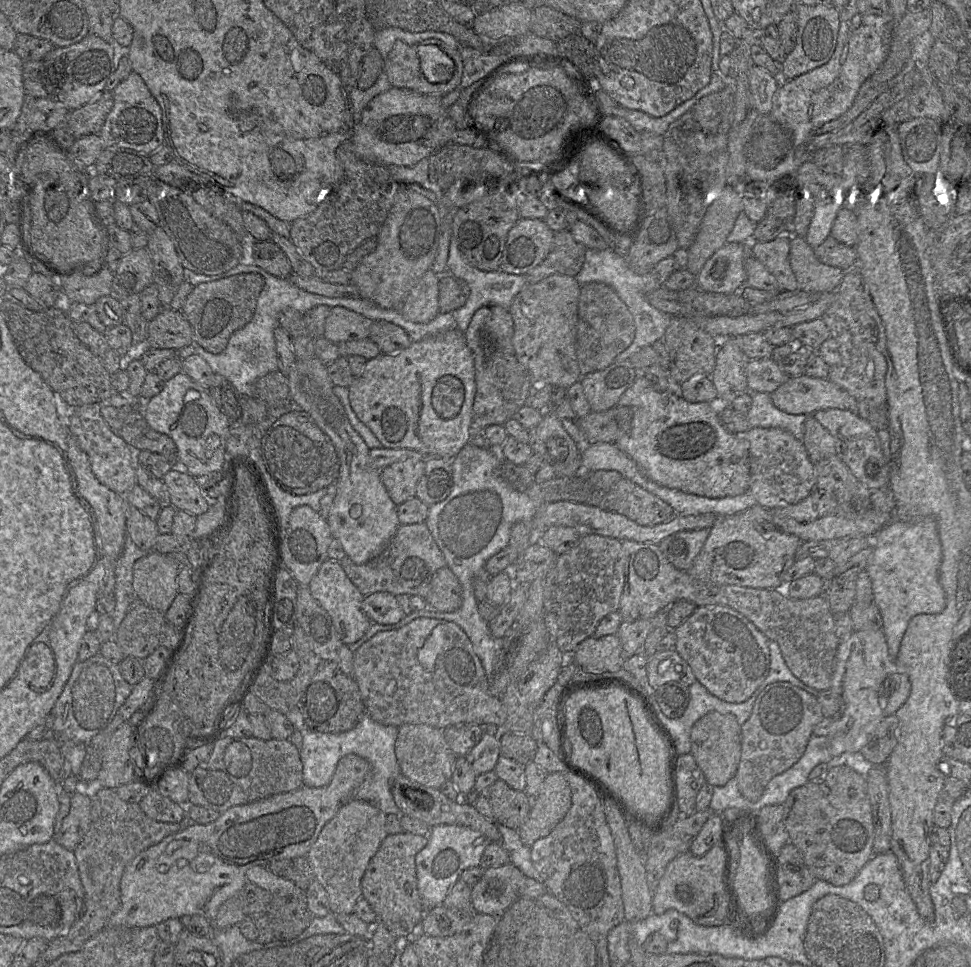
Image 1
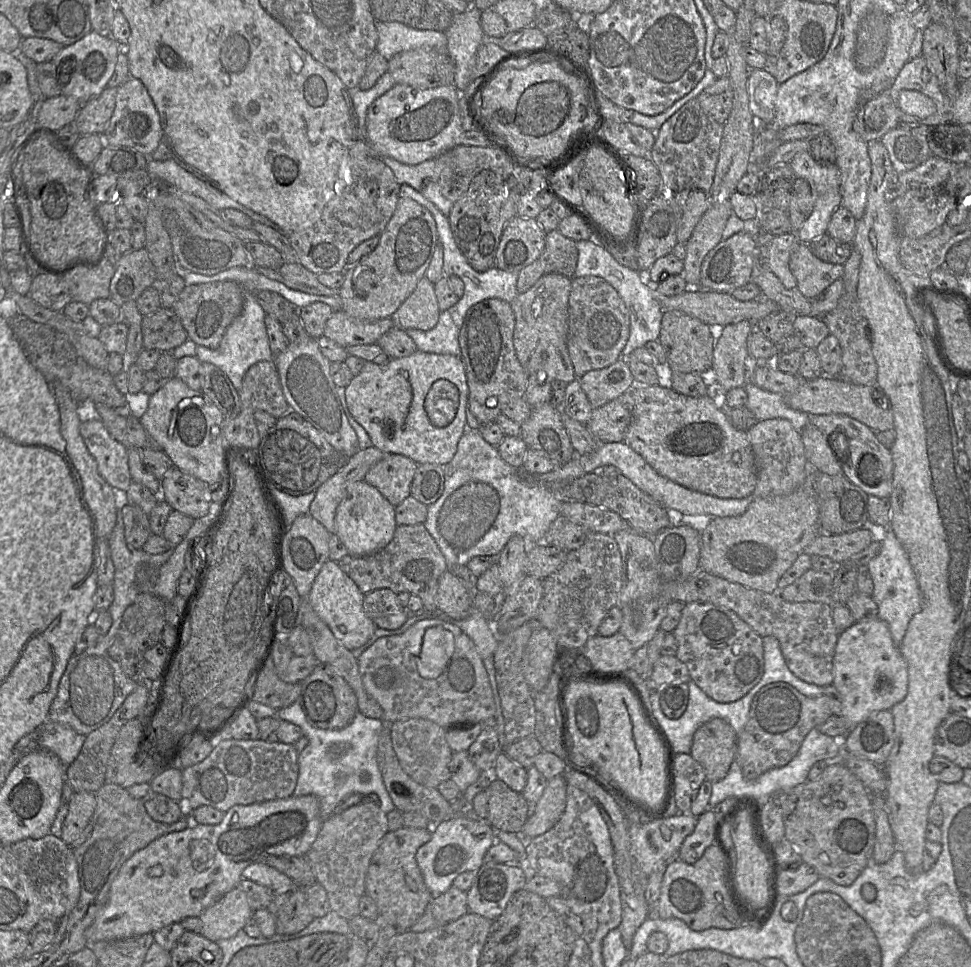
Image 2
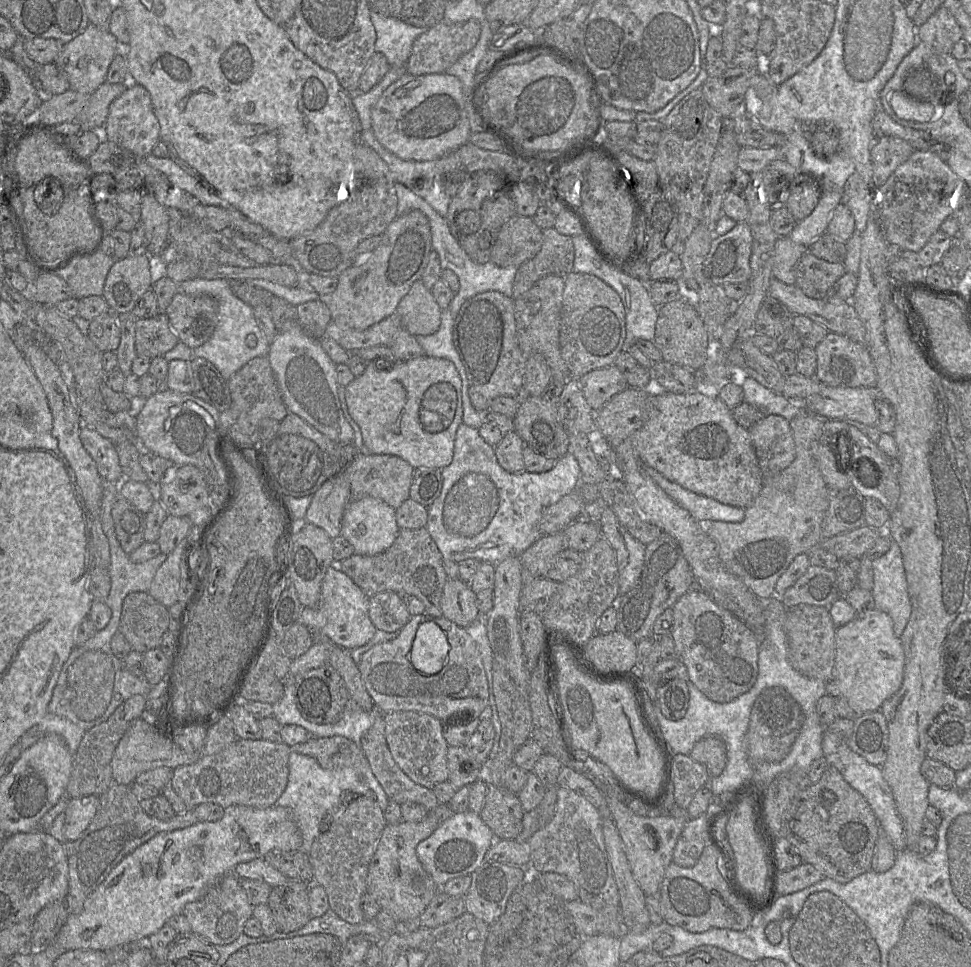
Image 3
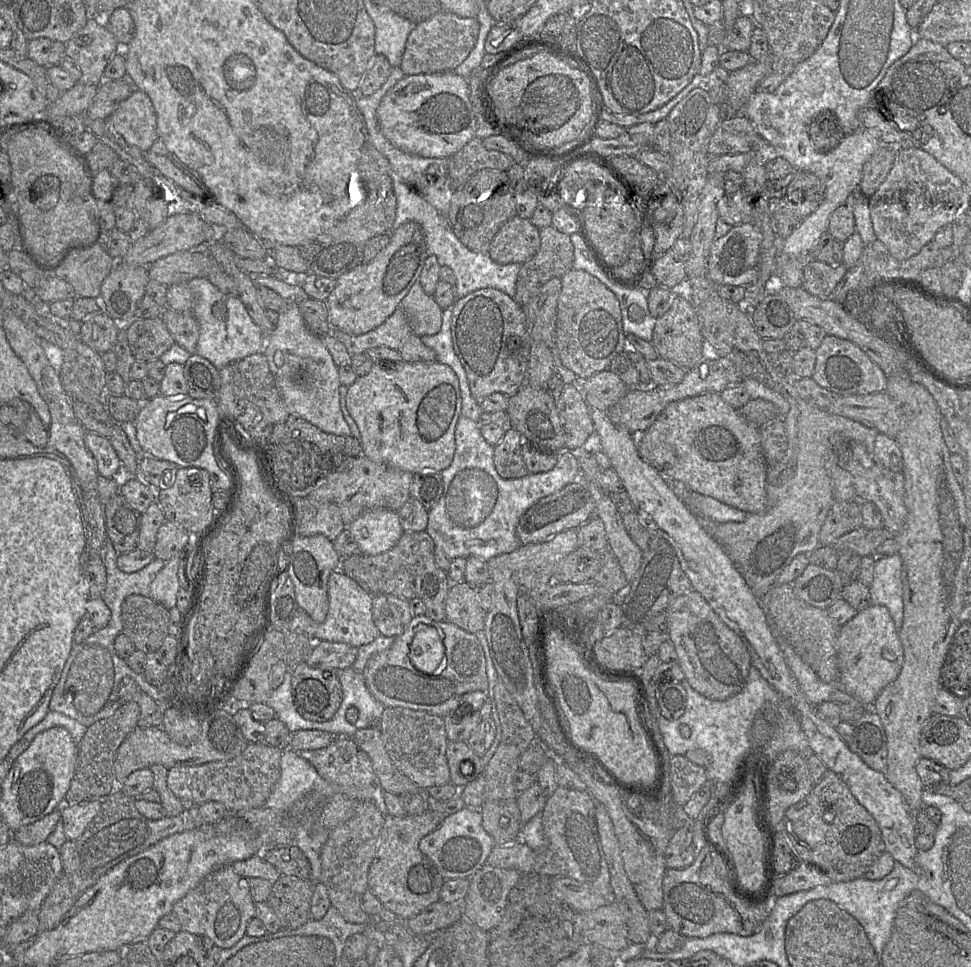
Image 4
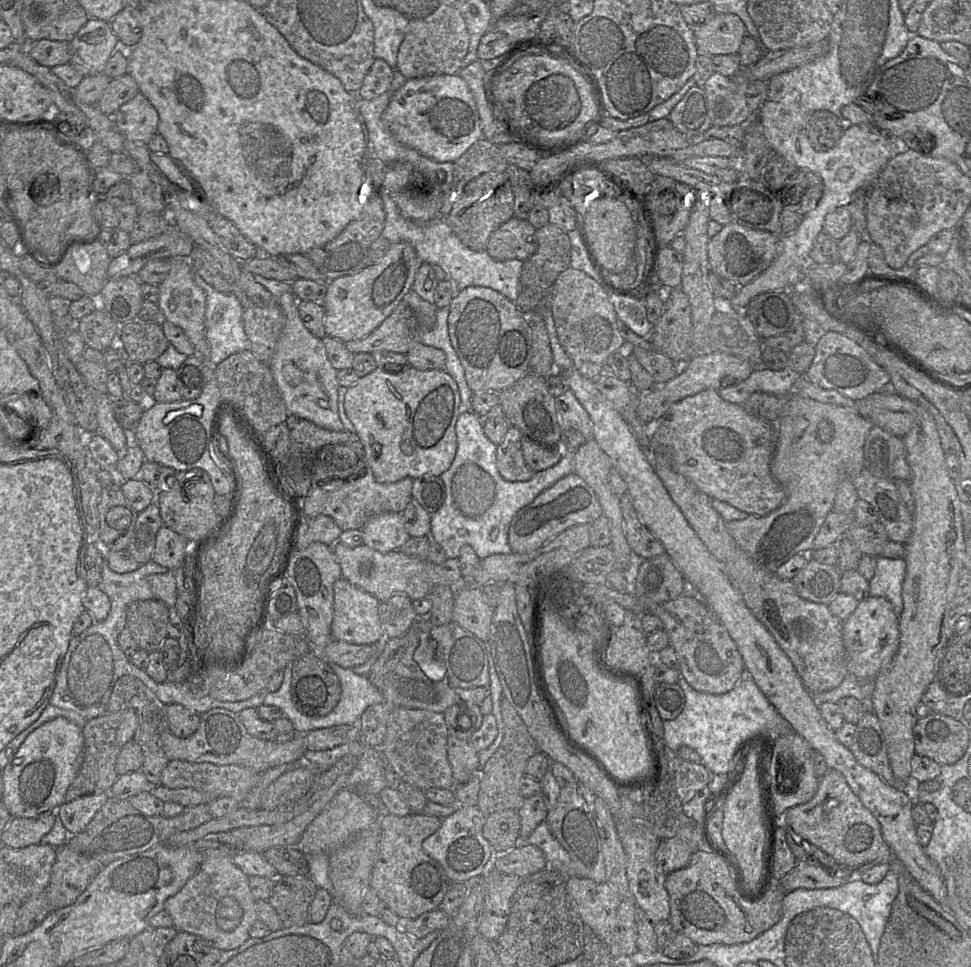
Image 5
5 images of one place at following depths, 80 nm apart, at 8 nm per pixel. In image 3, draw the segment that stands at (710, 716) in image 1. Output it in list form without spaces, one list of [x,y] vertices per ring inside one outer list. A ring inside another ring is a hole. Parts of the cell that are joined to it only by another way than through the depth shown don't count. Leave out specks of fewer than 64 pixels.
[[[718,736],[700,739],[693,746],[689,756],[706,767],[709,778],[719,776],[727,763],[726,745]]]

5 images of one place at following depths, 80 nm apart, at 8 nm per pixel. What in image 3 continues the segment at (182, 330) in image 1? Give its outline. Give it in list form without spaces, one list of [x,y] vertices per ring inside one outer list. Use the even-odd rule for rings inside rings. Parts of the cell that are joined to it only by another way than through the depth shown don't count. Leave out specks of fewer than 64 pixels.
[[[165,313],[135,323],[135,350],[138,357],[153,359],[172,350],[179,339]]]

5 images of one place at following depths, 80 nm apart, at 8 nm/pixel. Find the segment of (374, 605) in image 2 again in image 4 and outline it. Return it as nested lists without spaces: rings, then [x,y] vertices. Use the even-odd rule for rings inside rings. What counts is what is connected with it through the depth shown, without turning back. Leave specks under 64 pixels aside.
[[[380,594],[373,598],[372,616],[380,635],[391,637],[399,636],[414,614],[409,600],[393,594]]]

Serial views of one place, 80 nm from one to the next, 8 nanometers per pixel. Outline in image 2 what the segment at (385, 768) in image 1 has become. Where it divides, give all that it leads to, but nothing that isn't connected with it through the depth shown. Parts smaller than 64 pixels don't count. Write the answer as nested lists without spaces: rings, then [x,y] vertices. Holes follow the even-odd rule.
[[[299,701],[277,710],[276,717],[300,727],[309,740],[307,746],[298,754],[299,774],[293,796],[315,796],[319,801],[322,822],[350,806],[366,802],[362,800],[363,796],[371,797],[372,802],[378,804],[385,813],[396,809],[376,760],[379,736],[386,722],[357,712],[353,721],[343,729],[320,729],[307,722]],[[335,742],[348,744],[346,753],[341,757],[330,756],[330,745]]]

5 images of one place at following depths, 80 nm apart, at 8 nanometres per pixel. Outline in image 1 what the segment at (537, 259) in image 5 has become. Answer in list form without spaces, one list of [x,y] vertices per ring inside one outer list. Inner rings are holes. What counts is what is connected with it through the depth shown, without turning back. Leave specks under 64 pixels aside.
[[[568,229],[554,234],[553,247],[537,267],[525,275],[526,285],[552,274],[575,277],[582,268],[586,248],[576,242]]]

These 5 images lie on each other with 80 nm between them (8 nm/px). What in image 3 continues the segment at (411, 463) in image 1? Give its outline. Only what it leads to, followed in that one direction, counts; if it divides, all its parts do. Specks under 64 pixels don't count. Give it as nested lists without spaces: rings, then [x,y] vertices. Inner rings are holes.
[[[359,451],[348,467],[341,472],[350,483],[351,500],[366,496],[380,499],[397,509],[409,497],[414,468],[405,460],[393,455],[375,455]]]

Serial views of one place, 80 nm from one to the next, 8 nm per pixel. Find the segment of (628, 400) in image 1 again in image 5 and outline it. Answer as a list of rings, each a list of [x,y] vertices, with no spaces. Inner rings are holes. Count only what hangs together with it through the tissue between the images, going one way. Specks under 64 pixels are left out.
[[[706,389],[673,403],[650,428],[648,454],[666,453],[672,469],[711,499],[717,499],[751,515],[764,516],[786,498],[783,486],[773,477],[770,463],[776,449],[776,424],[749,414],[743,405],[723,400],[718,390]]]

